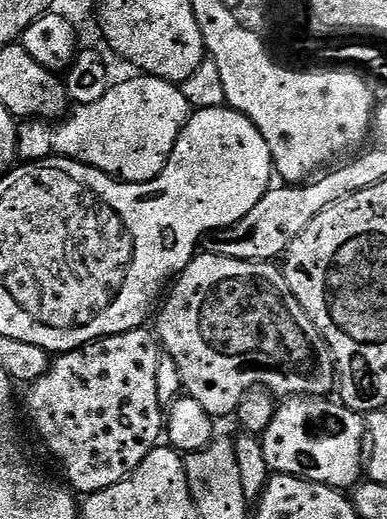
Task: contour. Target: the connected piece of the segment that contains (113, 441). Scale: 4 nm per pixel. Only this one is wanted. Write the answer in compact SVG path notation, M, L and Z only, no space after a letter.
M142 326L124 332L123 334L115 334L114 336L105 336L101 340L96 340L90 344L85 344L81 348L76 348L74 352L62 352L50 363L48 371L41 378L31 384L29 392L29 416L33 419L33 424L37 427L37 432L41 435L43 443L49 447L49 452L55 459L61 463L61 468L65 471L64 479L67 481L68 487L77 494L92 494L94 492L102 492L111 486L115 486L115 482L119 482L123 478L127 478L135 470L135 466L139 466L139 462L143 462L143 458L147 458L147 454L151 454L153 448L158 447L160 438L163 436L163 429L167 424L167 416L163 411L163 406L159 402L159 386L157 385L157 371L159 370L159 358L162 349L159 347L159 340L152 331L148 332L148 327Z

